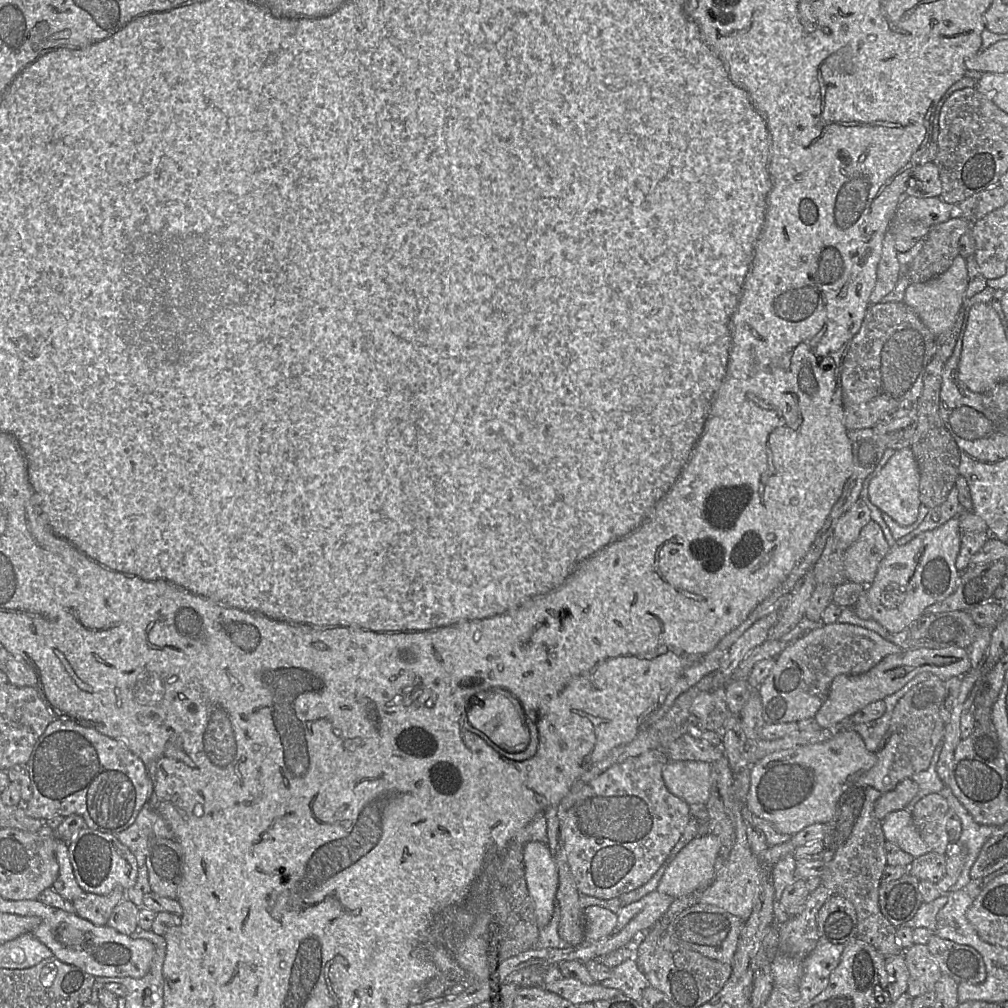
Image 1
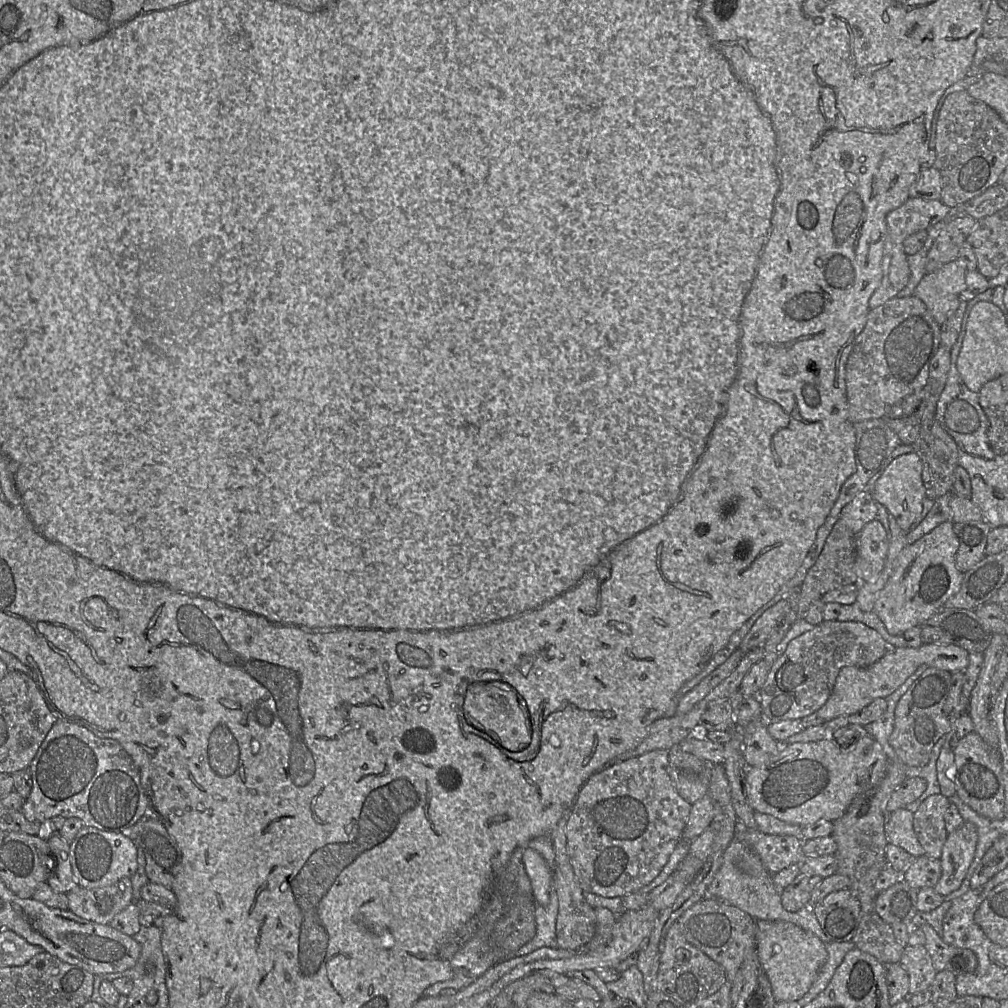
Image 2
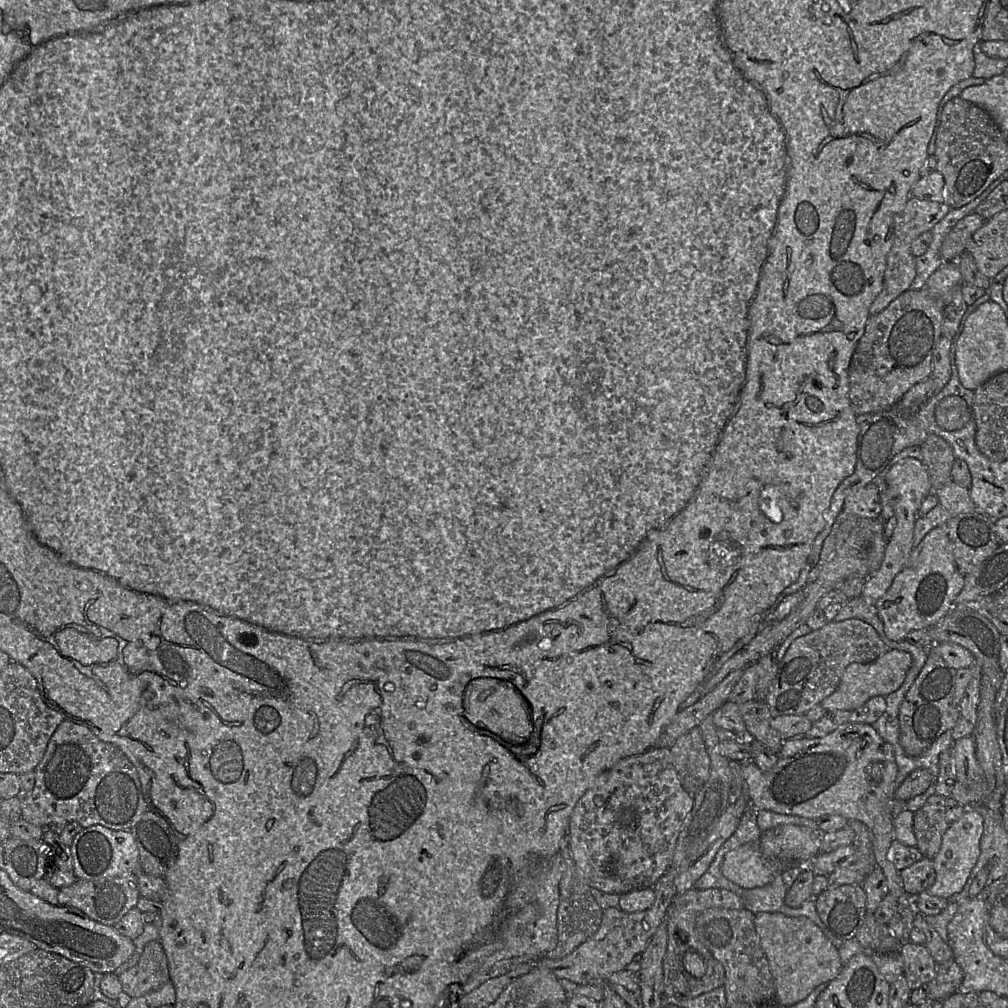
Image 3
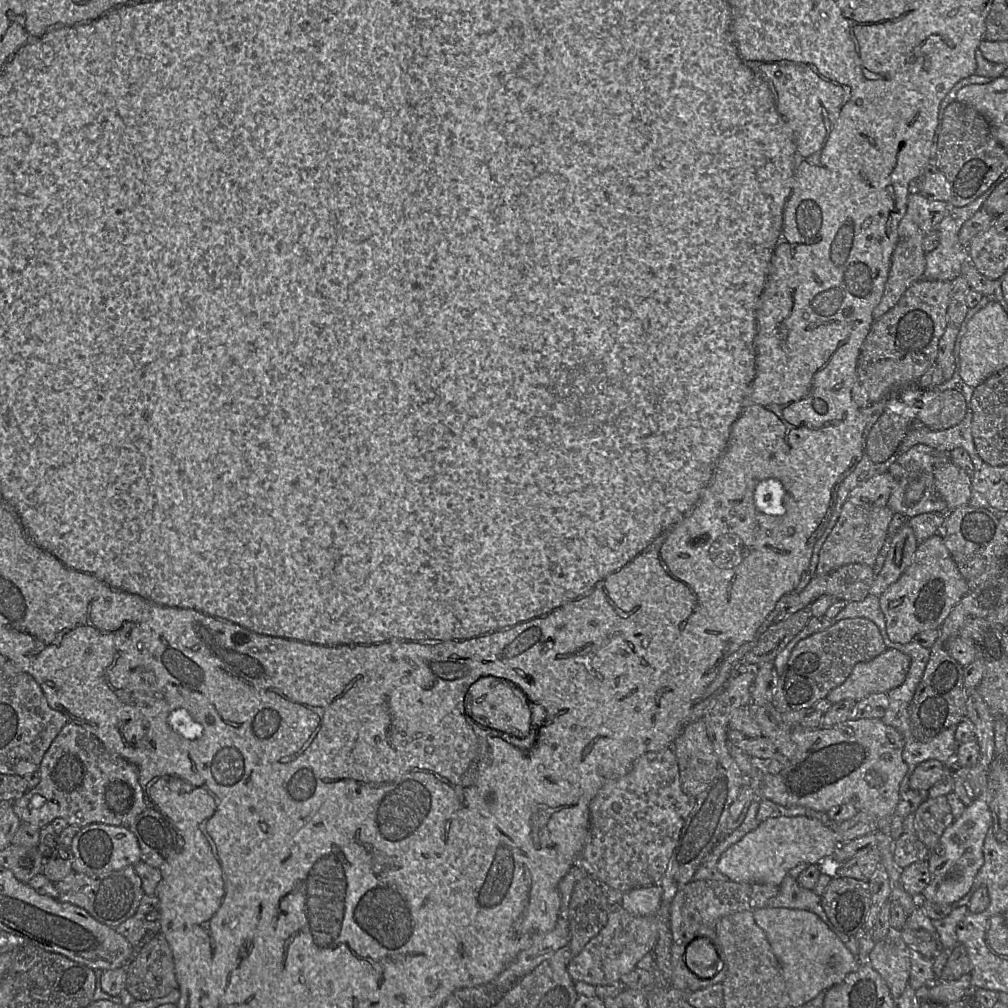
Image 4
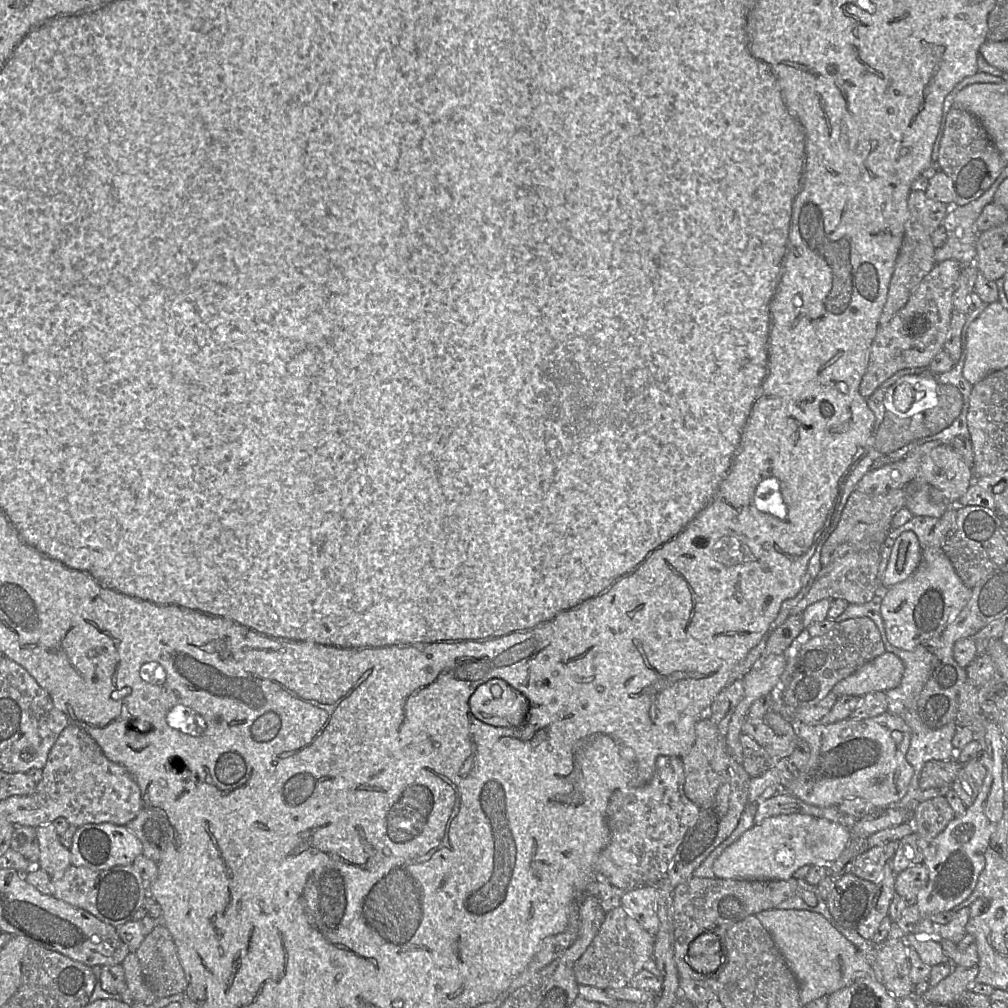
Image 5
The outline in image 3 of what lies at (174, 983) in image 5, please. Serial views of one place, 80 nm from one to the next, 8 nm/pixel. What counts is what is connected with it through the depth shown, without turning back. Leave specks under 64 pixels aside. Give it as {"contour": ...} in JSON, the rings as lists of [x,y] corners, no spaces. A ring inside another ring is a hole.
{"contour":[[[161,942],[147,943],[137,964],[120,974],[119,980],[131,998],[159,990],[170,981],[168,959]]]}

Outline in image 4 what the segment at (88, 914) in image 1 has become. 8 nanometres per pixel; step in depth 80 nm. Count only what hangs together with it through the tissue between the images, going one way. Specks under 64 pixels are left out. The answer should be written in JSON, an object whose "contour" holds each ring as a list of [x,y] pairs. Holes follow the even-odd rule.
{"contour":[[[133,866],[113,871],[103,876],[90,876],[74,872],[55,883],[58,900],[68,902],[85,909],[97,921],[116,928],[128,918],[134,916],[144,896],[141,880]]]}

